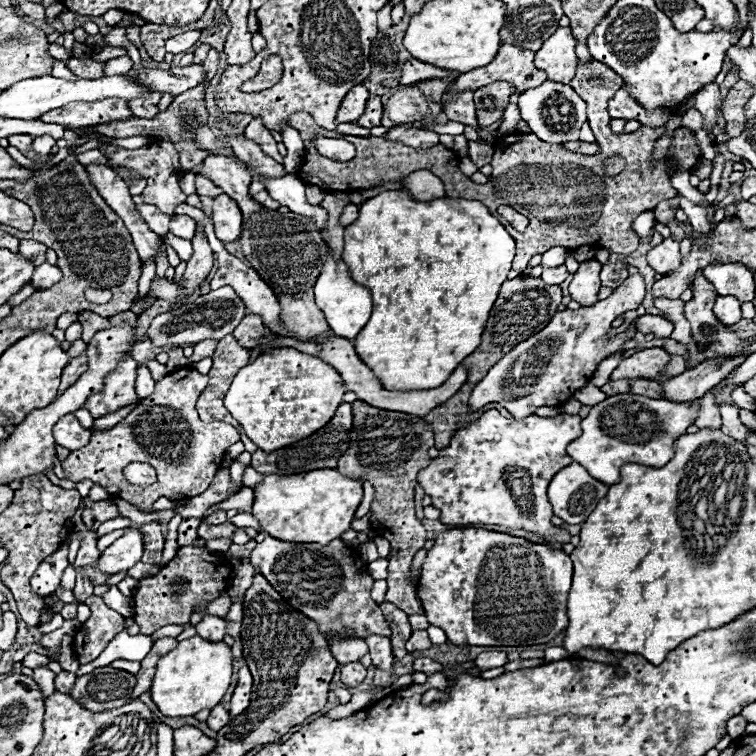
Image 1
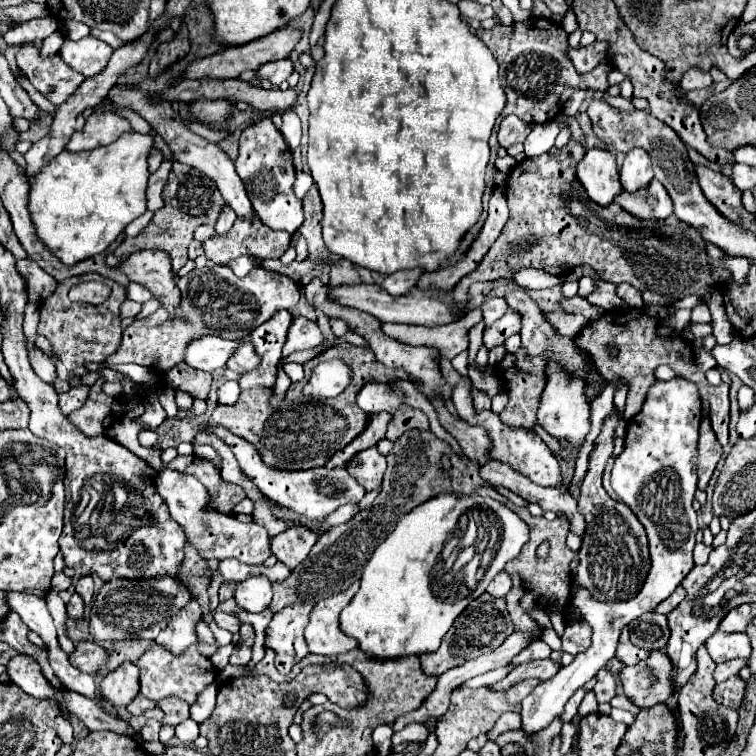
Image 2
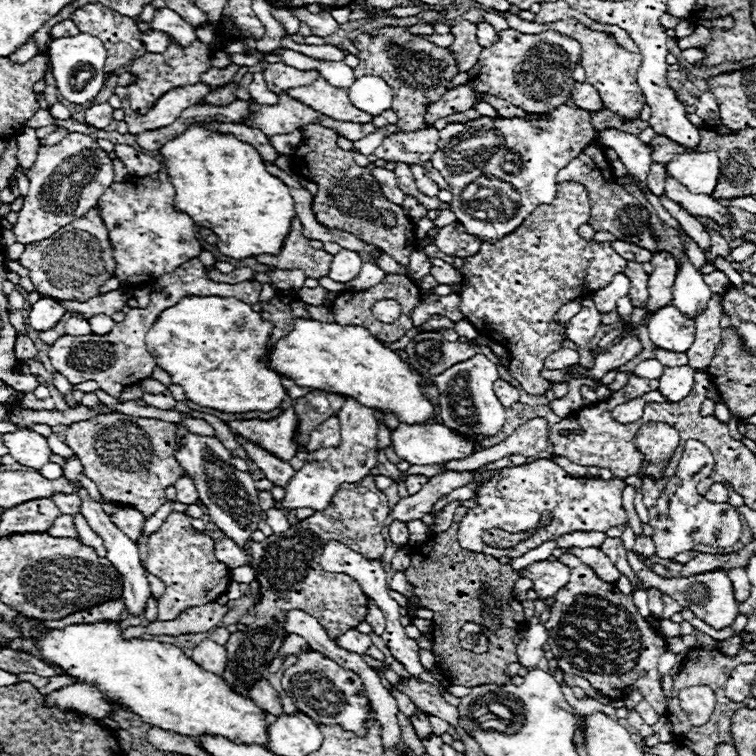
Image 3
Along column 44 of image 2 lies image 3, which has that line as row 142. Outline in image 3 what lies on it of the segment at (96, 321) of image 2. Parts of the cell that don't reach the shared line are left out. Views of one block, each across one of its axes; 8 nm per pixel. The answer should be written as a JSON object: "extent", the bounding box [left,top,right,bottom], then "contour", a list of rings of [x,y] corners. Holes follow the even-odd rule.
{"extent":[292,124,414,266],"contour":[[[318,124],[302,126],[302,140],[292,154],[292,168],[318,184],[318,194],[314,196],[314,214],[320,224],[328,228],[338,228],[344,232],[354,234],[362,242],[380,248],[382,252],[390,254],[398,264],[408,266],[408,258],[414,250],[414,240],[408,238],[412,234],[412,222],[406,216],[402,206],[388,202],[382,196],[380,184],[372,176],[368,168],[358,166],[352,160],[352,152],[342,150],[336,140],[338,134],[330,128],[322,128]],[[382,210],[390,210],[396,214],[396,226],[386,228],[382,222]]]}

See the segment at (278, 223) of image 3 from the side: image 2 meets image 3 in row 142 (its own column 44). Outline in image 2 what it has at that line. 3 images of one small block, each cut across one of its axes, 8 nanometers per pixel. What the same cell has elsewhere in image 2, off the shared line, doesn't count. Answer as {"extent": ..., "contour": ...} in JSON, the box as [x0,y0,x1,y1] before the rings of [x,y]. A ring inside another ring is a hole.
{"extent":[28,134,152,266],"contour":[[[124,134],[108,146],[90,152],[64,150],[44,170],[30,178],[28,210],[36,238],[66,266],[104,252],[118,234],[146,212],[148,152],[152,136]]]}

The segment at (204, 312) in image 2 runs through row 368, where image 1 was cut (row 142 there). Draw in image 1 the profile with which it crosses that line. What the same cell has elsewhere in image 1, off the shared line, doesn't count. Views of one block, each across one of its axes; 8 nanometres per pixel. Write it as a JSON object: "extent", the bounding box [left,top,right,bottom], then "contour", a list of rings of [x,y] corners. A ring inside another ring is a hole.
{"extent":[108,138,186,214],"contour":[[[154,138],[154,140],[152,140],[148,146],[144,146],[144,148],[112,152],[112,154],[108,156],[108,162],[110,162],[110,166],[120,166],[120,168],[126,168],[130,174],[140,174],[142,178],[146,178],[148,186],[146,186],[144,192],[142,192],[144,202],[158,206],[160,212],[164,212],[164,214],[174,214],[176,204],[180,204],[180,202],[186,200],[186,194],[178,188],[178,184],[168,184],[168,174],[174,174],[174,172],[180,170],[178,150],[172,146],[172,142],[166,142],[166,140],[162,140],[162,138]]]}

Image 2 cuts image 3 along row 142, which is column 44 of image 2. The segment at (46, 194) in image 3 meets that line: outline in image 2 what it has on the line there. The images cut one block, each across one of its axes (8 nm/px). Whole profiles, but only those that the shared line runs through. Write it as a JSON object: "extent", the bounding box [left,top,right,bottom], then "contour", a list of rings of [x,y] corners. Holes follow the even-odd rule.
{"extent":[16,44,84,106],"contour":[[[36,44],[18,48],[16,64],[22,74],[34,84],[34,88],[54,106],[64,104],[66,98],[70,98],[84,82],[84,76],[74,72],[58,54],[42,58]]]}

